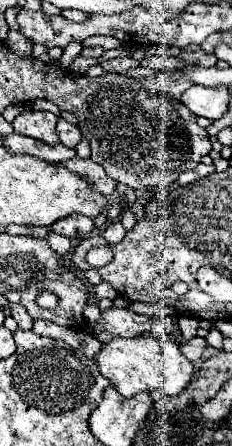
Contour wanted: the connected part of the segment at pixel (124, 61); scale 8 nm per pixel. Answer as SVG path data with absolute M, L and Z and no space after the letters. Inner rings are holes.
M121 56L121 58L113 58L113 60L103 60L103 62L99 62L99 66L101 66L105 72L125 72L127 68L139 66L139 62L133 60L133 58Z

